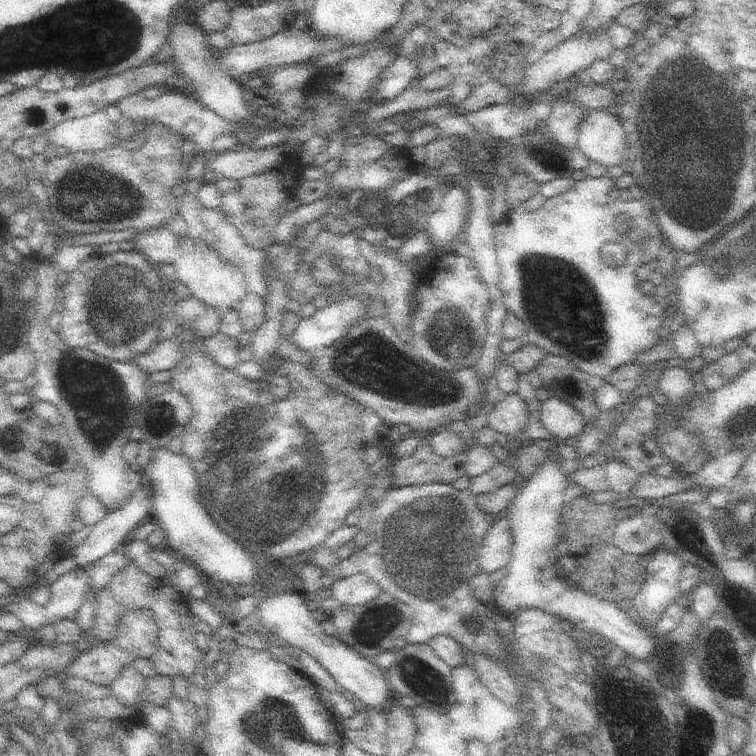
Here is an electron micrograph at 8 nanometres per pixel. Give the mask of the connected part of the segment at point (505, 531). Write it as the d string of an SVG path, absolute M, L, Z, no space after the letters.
M497 518L495 524L489 528L481 554L479 554L479 566L481 572L491 574L499 568L505 568L511 562L513 556L513 530L507 518Z

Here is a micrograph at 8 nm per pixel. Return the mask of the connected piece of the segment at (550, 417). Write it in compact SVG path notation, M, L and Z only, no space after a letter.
M549 398L549 400L541 402L539 414L541 414L543 426L561 440L579 436L587 426L585 418L573 406L569 406L567 402L561 402L557 398Z

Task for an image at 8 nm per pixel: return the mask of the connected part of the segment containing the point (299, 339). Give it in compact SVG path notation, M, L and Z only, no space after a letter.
M343 298L339 302L331 302L323 310L315 312L309 320L299 320L297 330L293 332L291 340L311 352L317 354L319 350L337 344L345 338L345 334L367 318L367 304L361 304L359 298Z

